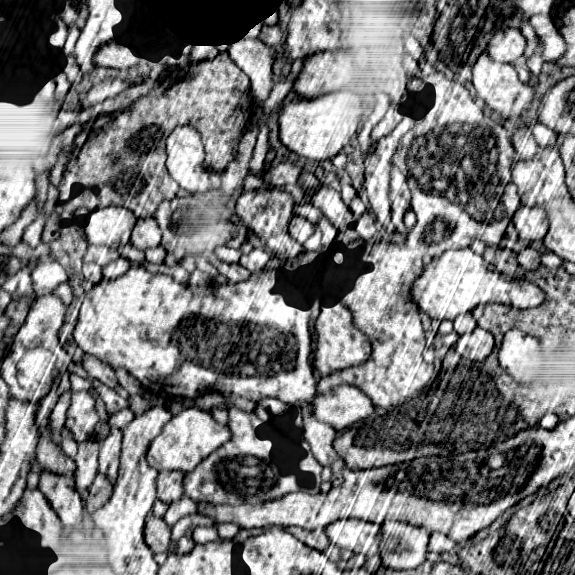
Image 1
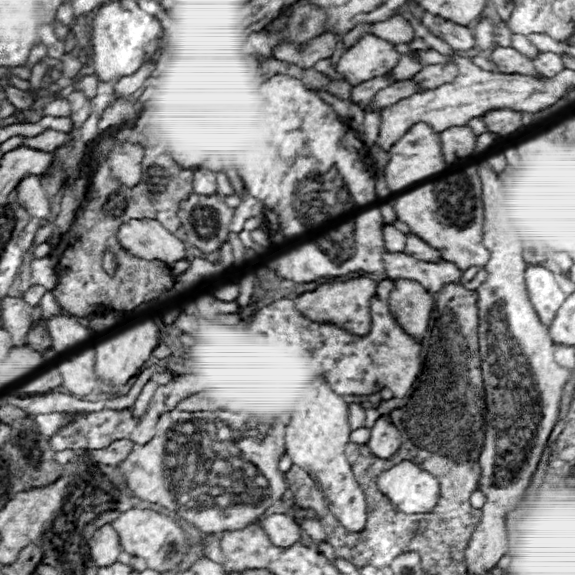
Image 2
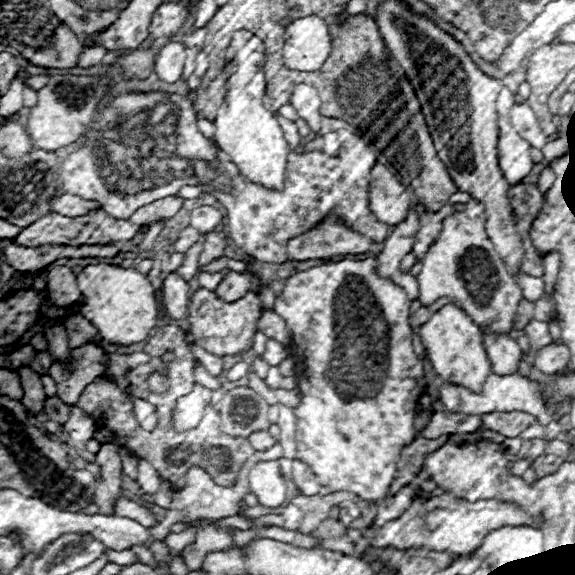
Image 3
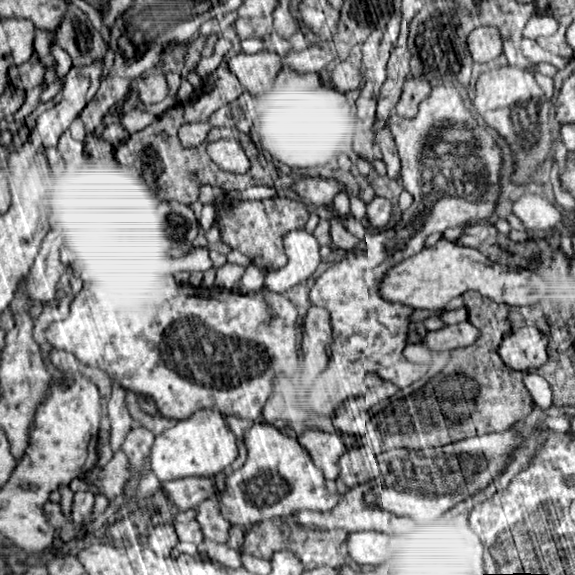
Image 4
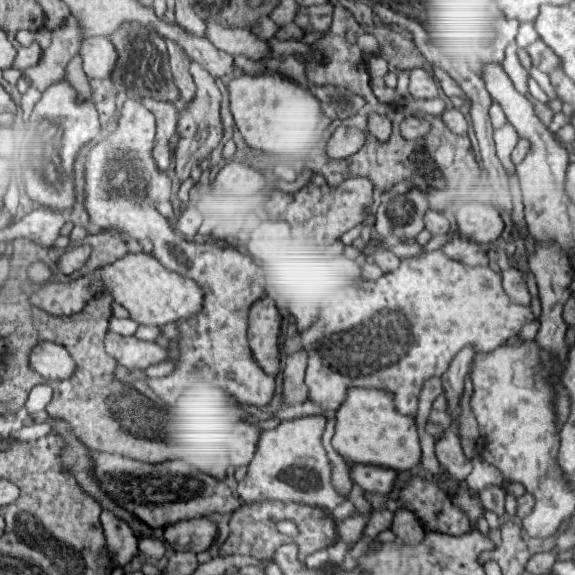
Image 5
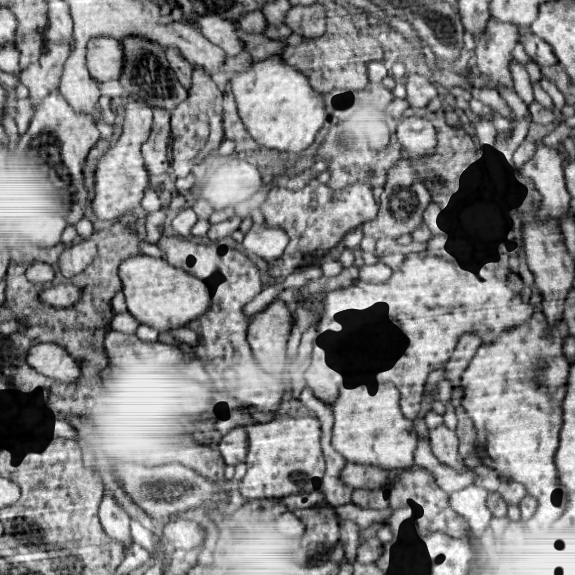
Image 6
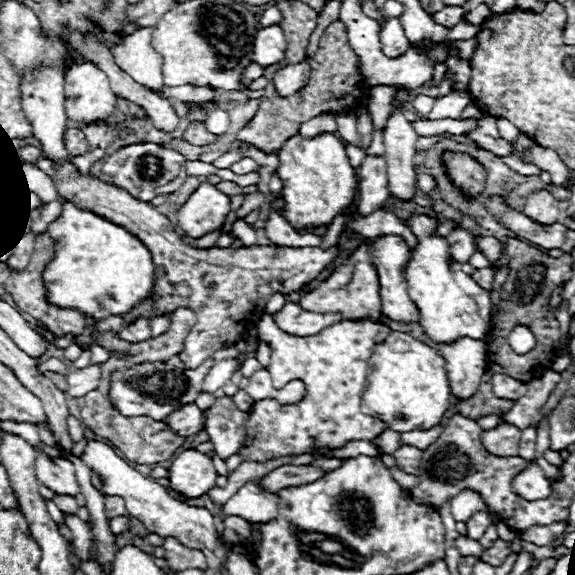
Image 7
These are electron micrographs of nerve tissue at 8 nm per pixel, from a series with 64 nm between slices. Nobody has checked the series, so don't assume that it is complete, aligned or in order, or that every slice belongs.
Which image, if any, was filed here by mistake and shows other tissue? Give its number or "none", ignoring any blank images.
none

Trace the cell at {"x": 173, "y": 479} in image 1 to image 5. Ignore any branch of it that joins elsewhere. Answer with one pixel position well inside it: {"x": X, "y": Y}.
{"x": 370, "y": 479}

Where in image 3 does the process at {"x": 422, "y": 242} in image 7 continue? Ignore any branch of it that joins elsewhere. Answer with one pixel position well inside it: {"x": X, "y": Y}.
{"x": 463, "y": 263}

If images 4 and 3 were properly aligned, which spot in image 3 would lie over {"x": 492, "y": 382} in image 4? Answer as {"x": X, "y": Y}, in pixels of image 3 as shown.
{"x": 345, "y": 65}

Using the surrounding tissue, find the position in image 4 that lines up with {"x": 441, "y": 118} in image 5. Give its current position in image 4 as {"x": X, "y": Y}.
{"x": 133, "y": 129}

